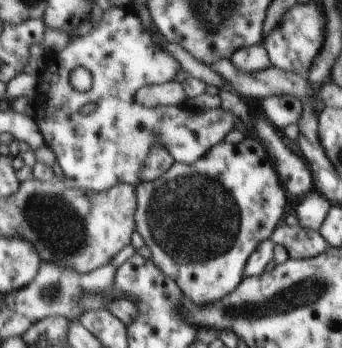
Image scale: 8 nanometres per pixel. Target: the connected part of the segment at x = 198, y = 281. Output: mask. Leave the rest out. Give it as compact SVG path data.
M246 136L238 145L222 141L194 163L175 162L158 179L142 181L135 187L137 240L144 239L152 251L152 261L165 277L178 284L183 295L190 298L195 306L210 305L238 287L245 277L248 258L282 221L286 209L284 190L275 165L260 139Z

